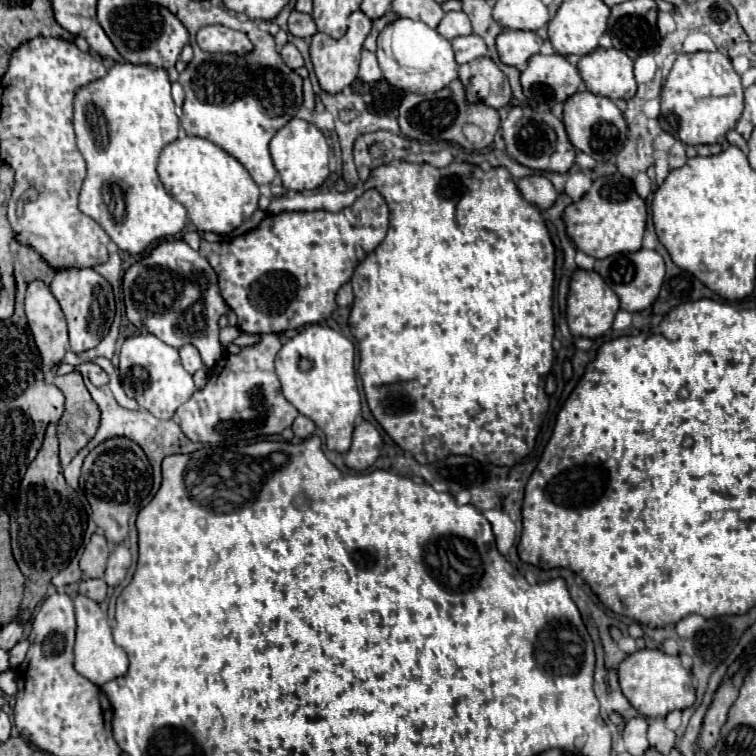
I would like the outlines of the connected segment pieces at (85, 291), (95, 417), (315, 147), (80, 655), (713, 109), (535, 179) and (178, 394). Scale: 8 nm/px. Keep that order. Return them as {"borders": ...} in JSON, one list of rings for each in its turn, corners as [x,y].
{"borders":[[[[68,268],[68,270],[60,270],[54,276],[50,290],[66,316],[68,332],[70,332],[70,350],[80,354],[98,346],[98,342],[108,334],[110,324],[114,320],[112,286],[92,268],[80,268],[80,270]]],[[[80,372],[56,376],[54,384],[66,396],[66,410],[58,422],[60,462],[66,466],[96,434],[100,426],[100,410],[86,390]]],[[[292,118],[284,128],[276,132],[276,136],[270,142],[270,154],[274,160],[274,166],[282,178],[282,186],[288,190],[314,190],[318,188],[330,174],[328,170],[328,160],[330,160],[330,146],[322,132],[302,120],[302,118]]],[[[78,594],[74,598],[74,610],[76,610],[76,646],[74,646],[74,668],[92,680],[96,686],[102,686],[104,682],[122,676],[128,670],[128,658],[126,652],[114,644],[112,630],[108,626],[108,618],[102,612],[98,602],[92,602],[88,596]]],[[[692,52],[692,54],[678,54],[678,58],[674,60],[662,92],[660,92],[660,126],[664,132],[672,134],[674,138],[678,138],[684,144],[690,146],[698,146],[698,144],[714,144],[714,142],[722,142],[726,132],[732,130],[740,118],[744,110],[744,88],[740,84],[740,76],[734,72],[730,58],[720,52]]],[[[534,174],[534,176],[526,176],[526,178],[518,178],[516,184],[518,184],[520,194],[530,204],[536,204],[540,210],[546,210],[556,202],[558,194],[556,194],[552,182],[548,178],[544,178],[544,176]]],[[[136,334],[124,340],[120,348],[120,384],[128,398],[134,398],[140,408],[146,408],[160,420],[170,420],[180,404],[184,404],[194,392],[192,374],[188,374],[180,362],[178,350],[158,340],[154,334]]]]}

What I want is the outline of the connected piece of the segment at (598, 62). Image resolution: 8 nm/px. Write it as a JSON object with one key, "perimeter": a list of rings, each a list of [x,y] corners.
{"perimeter":[[[596,48],[576,64],[586,88],[610,100],[630,100],[636,94],[632,60],[616,48]]]}

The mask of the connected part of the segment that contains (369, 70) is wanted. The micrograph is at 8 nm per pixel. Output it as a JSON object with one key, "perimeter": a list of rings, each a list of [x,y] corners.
{"perimeter":[[[362,50],[362,58],[360,58],[360,74],[358,78],[362,82],[378,82],[382,80],[382,70],[376,62],[376,54],[374,52],[368,52],[368,50]]]}

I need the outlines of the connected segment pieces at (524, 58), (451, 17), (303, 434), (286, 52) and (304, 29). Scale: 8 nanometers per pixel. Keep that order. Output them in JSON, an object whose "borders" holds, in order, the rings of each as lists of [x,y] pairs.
{"borders":[[[[504,30],[496,38],[496,48],[502,64],[522,66],[528,62],[530,56],[534,56],[540,50],[540,42],[536,38],[536,32]]],[[[446,12],[436,30],[438,30],[446,40],[472,34],[470,20],[468,20],[468,16],[466,16],[464,12]]],[[[298,416],[298,418],[292,422],[292,432],[294,432],[296,438],[302,438],[302,440],[304,440],[304,438],[312,436],[314,430],[316,430],[314,422],[312,422],[310,418],[306,418],[306,416]]],[[[290,42],[280,50],[280,54],[282,54],[284,64],[286,64],[286,66],[290,66],[292,70],[296,70],[296,68],[300,68],[300,66],[304,64],[304,60],[302,60],[302,56],[300,56],[298,48],[296,48],[294,44],[290,44]]],[[[292,10],[290,18],[288,18],[288,30],[294,36],[300,36],[300,38],[310,38],[310,36],[314,36],[318,32],[312,16],[310,14],[302,14],[298,10]]]]}

